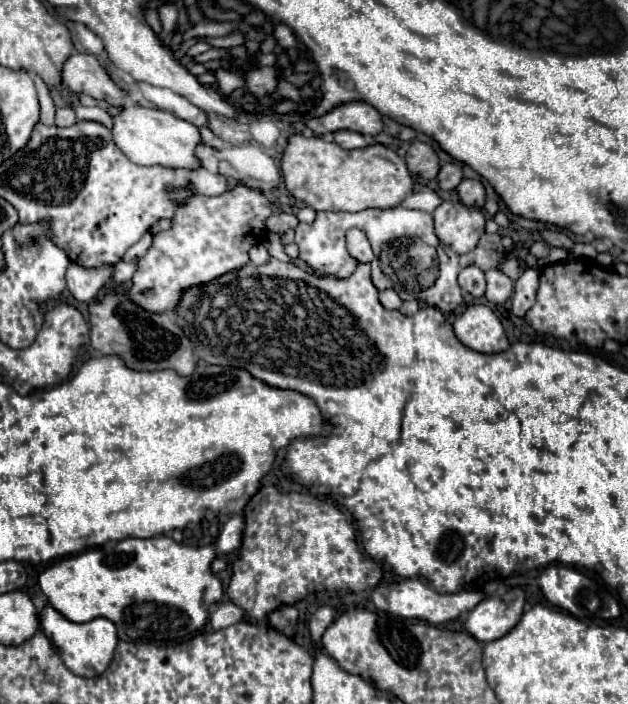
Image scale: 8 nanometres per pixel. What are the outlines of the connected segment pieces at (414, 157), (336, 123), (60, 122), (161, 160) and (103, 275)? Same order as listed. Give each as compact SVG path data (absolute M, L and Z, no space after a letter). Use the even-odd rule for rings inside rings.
M412 142L406 152L408 170L414 176L422 176L424 180L434 180L438 174L438 156L432 146L424 142Z
M346 102L320 118L308 120L306 126L316 136L322 136L326 132L338 132L338 130L352 130L352 132L376 136L384 124L380 112L374 106L366 102Z
M60 108L56 112L56 126L72 126L76 122L76 114L72 108Z
M120 106L120 114L114 116L114 126L112 126L112 138L114 144L134 162L142 166L152 166L152 164L162 164L168 168L196 168L200 162L194 158L194 146L200 142L200 132L194 124L176 118L172 112L158 110L158 108L144 108L144 106Z
M72 262L66 272L68 290L78 302L88 304L94 300L100 288L110 280L110 274L112 274L112 266L110 268L82 268Z

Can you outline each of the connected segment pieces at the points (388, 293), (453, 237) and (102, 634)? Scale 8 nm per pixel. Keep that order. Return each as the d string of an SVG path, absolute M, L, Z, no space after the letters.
M384 290L384 292L380 292L380 302L382 302L382 306L384 306L386 310L396 310L396 308L400 308L400 304L402 304L402 300L398 298L398 294L396 294L394 290Z
M442 202L432 216L436 236L456 254L466 254L476 248L486 222L478 208L466 208L462 202Z
M48 606L40 612L40 624L44 634L50 636L50 640L54 640L54 646L58 648L66 668L70 668L74 674L94 678L94 676L102 676L110 666L110 660L114 658L114 650L118 646L118 632L108 618L94 618L90 622L76 624L66 620L52 606Z

